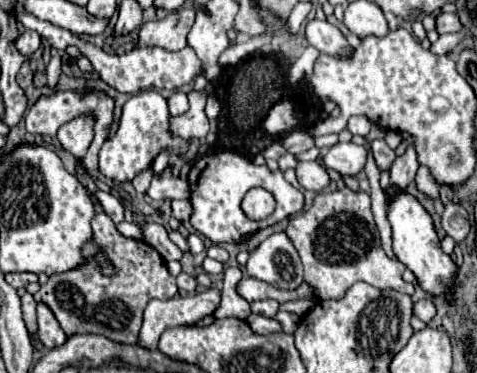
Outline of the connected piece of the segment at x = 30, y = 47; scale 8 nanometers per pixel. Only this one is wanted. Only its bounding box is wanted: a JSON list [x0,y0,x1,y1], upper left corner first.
[17,31,41,55]

